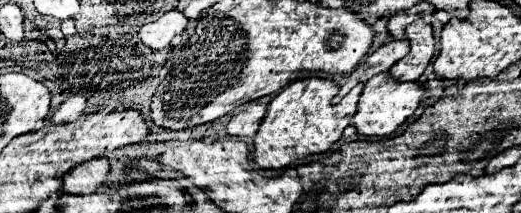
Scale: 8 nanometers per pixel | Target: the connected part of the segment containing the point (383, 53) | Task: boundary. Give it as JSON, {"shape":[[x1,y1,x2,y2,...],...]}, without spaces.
{"shape":[[403,39,403,41,391,41,383,47,379,47,373,55,369,55,349,77,347,77,347,83,339,89,337,97,341,99,343,95,347,95,357,83,367,83,373,75,377,73,383,73,383,71,389,71,399,59,403,59,405,55,409,53,409,41]]}

